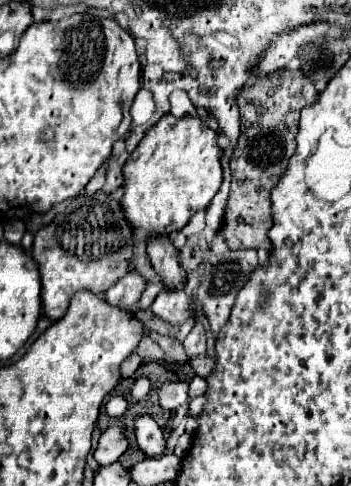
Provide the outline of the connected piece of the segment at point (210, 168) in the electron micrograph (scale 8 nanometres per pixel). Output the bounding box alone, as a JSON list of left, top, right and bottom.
[122,114,222,240]

